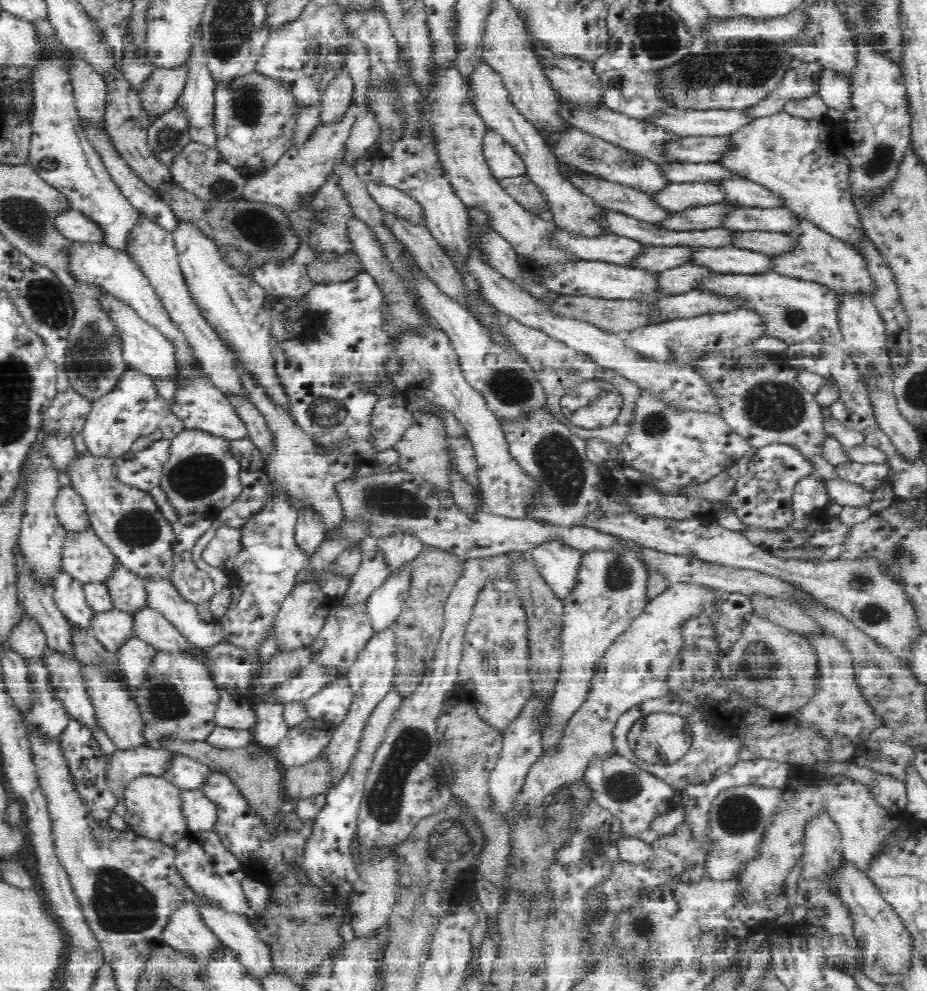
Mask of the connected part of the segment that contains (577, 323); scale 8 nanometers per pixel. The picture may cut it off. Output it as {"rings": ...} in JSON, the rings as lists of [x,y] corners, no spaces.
{"rings":[[[474,254],[471,256],[471,268],[476,272],[476,277],[480,278],[480,285],[484,288],[484,294],[487,294],[487,300],[490,300],[490,303],[494,304],[495,308],[498,308],[502,314],[507,314],[526,326],[538,329],[556,340],[561,340],[570,348],[588,355],[592,361],[596,361],[601,367],[612,368],[622,376],[633,380],[643,390],[662,392],[667,400],[671,400],[673,404],[678,404],[679,408],[696,408],[708,412],[719,412],[716,398],[714,398],[712,391],[708,390],[708,383],[700,378],[692,365],[682,366],[647,359],[636,352],[634,348],[627,346],[624,335],[604,333],[597,325],[554,312],[551,305],[540,302],[526,292],[518,290],[498,271],[488,269]]]}

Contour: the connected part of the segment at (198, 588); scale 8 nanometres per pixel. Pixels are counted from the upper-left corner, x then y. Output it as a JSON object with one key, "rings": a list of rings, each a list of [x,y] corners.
{"rings":[[[190,514],[179,516],[178,520],[170,525],[172,527],[172,544],[169,545],[169,548],[172,551],[172,560],[169,564],[168,578],[172,581],[178,593],[182,595],[182,599],[194,604],[206,603],[218,590],[211,576],[194,564],[191,557],[191,550],[196,540],[210,528],[212,520],[202,515]]]}

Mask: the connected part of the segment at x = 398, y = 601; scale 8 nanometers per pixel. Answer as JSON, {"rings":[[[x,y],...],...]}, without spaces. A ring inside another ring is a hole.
{"rings":[[[410,564],[399,575],[388,577],[365,602],[364,610],[373,636],[383,635],[398,621],[408,596],[409,573]]]}

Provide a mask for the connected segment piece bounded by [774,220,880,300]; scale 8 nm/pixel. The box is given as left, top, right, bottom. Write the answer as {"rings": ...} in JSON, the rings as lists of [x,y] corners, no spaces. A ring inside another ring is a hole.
{"rings":[[[806,220],[800,222],[800,225],[789,233],[798,237],[799,247],[787,255],[774,256],[777,274],[820,284],[841,295],[858,295],[860,298],[874,300],[879,294],[879,282],[872,277],[868,261],[858,251],[852,250],[848,244],[832,238],[828,233],[821,231],[816,225]]]}

